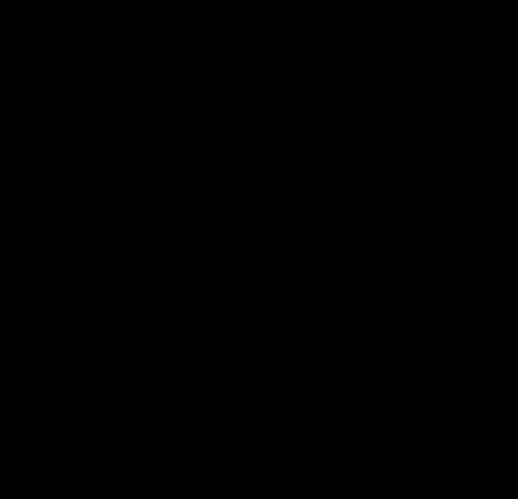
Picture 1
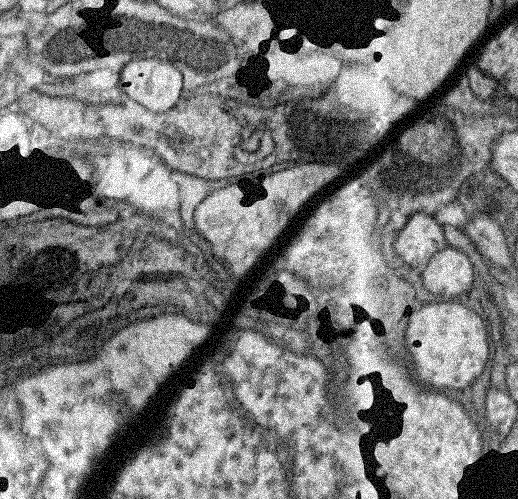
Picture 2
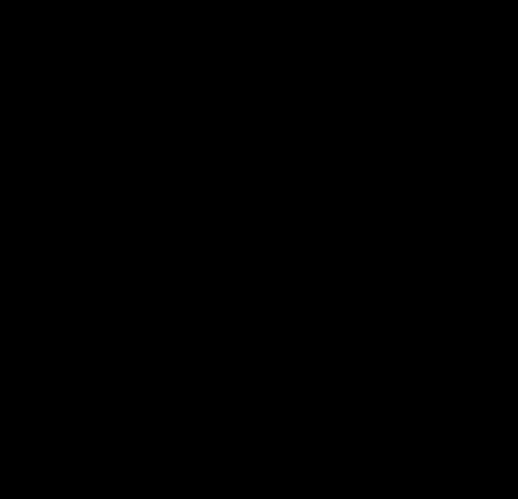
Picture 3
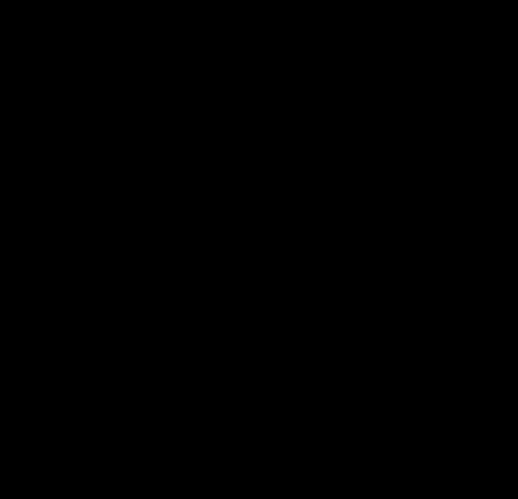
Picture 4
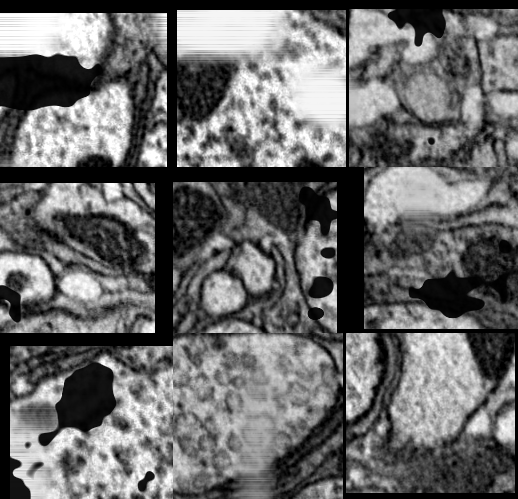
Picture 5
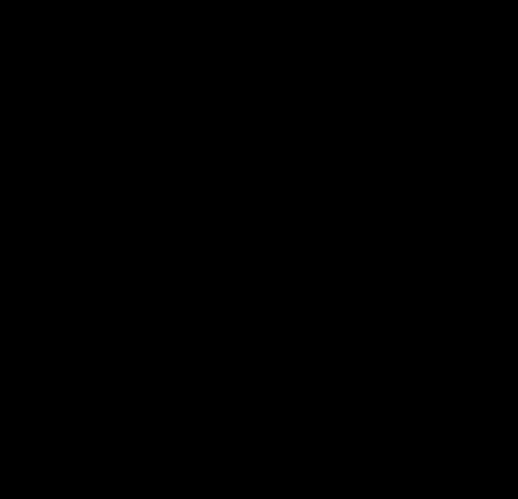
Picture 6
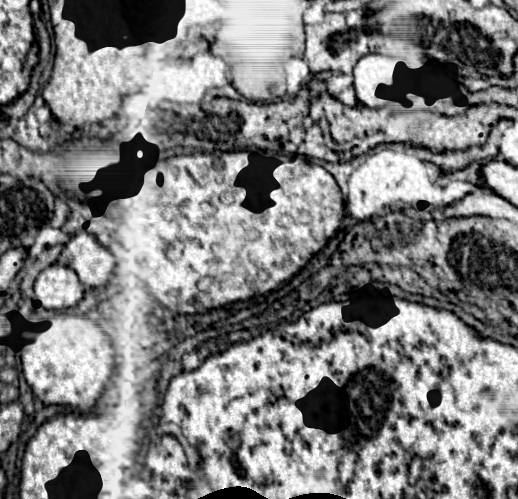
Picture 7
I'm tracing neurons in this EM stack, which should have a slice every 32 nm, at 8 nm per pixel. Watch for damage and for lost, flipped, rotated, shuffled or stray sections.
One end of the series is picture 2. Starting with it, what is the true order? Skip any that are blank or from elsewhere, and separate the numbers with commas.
2, 7, 5

